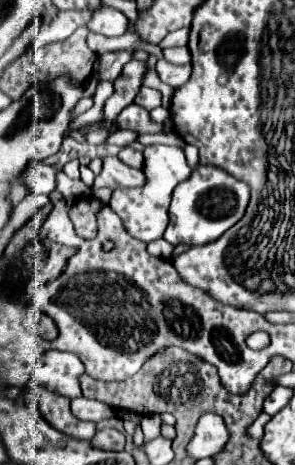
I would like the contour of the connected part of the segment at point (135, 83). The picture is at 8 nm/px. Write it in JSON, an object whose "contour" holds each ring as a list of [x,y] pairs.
{"contour":[[[133,59],[123,67],[121,77],[117,77],[117,81],[115,81],[115,93],[105,101],[103,117],[96,123],[116,123],[119,113],[127,105],[133,103],[133,99],[137,97],[139,89],[143,87],[145,73],[147,73],[147,63],[145,61]]]}

